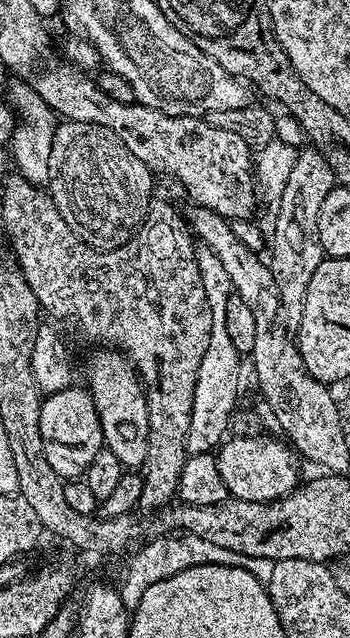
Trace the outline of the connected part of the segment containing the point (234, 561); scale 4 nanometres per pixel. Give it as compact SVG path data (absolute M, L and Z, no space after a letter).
M176 533L171 536L148 540L133 554L135 555L129 563L127 575L119 587L122 603L128 609L133 609L140 603L141 597L144 596L145 589L149 585L156 584L157 581L164 580L165 577L175 576L187 568L195 567L197 564L221 563L229 564L231 567L243 567L253 573L263 584L267 584L273 577L273 565L275 563L271 558L251 558L248 555L233 553L231 550L223 549L211 541L205 541L204 538L186 533Z

